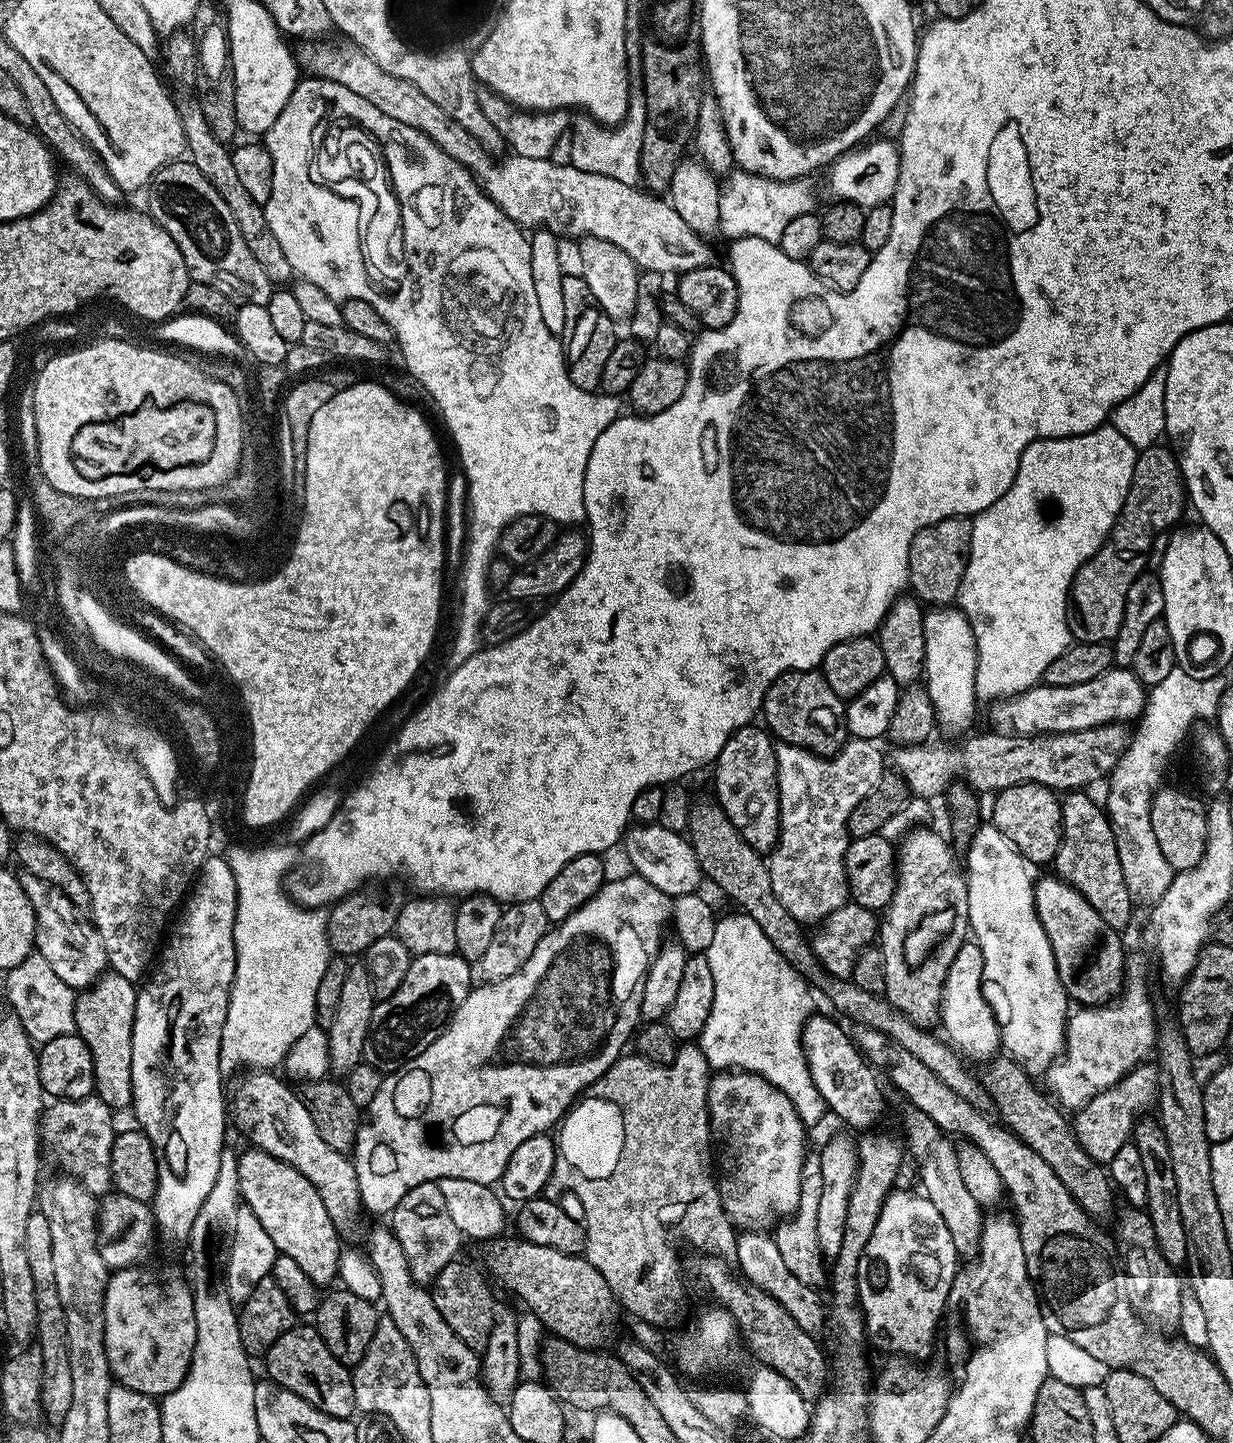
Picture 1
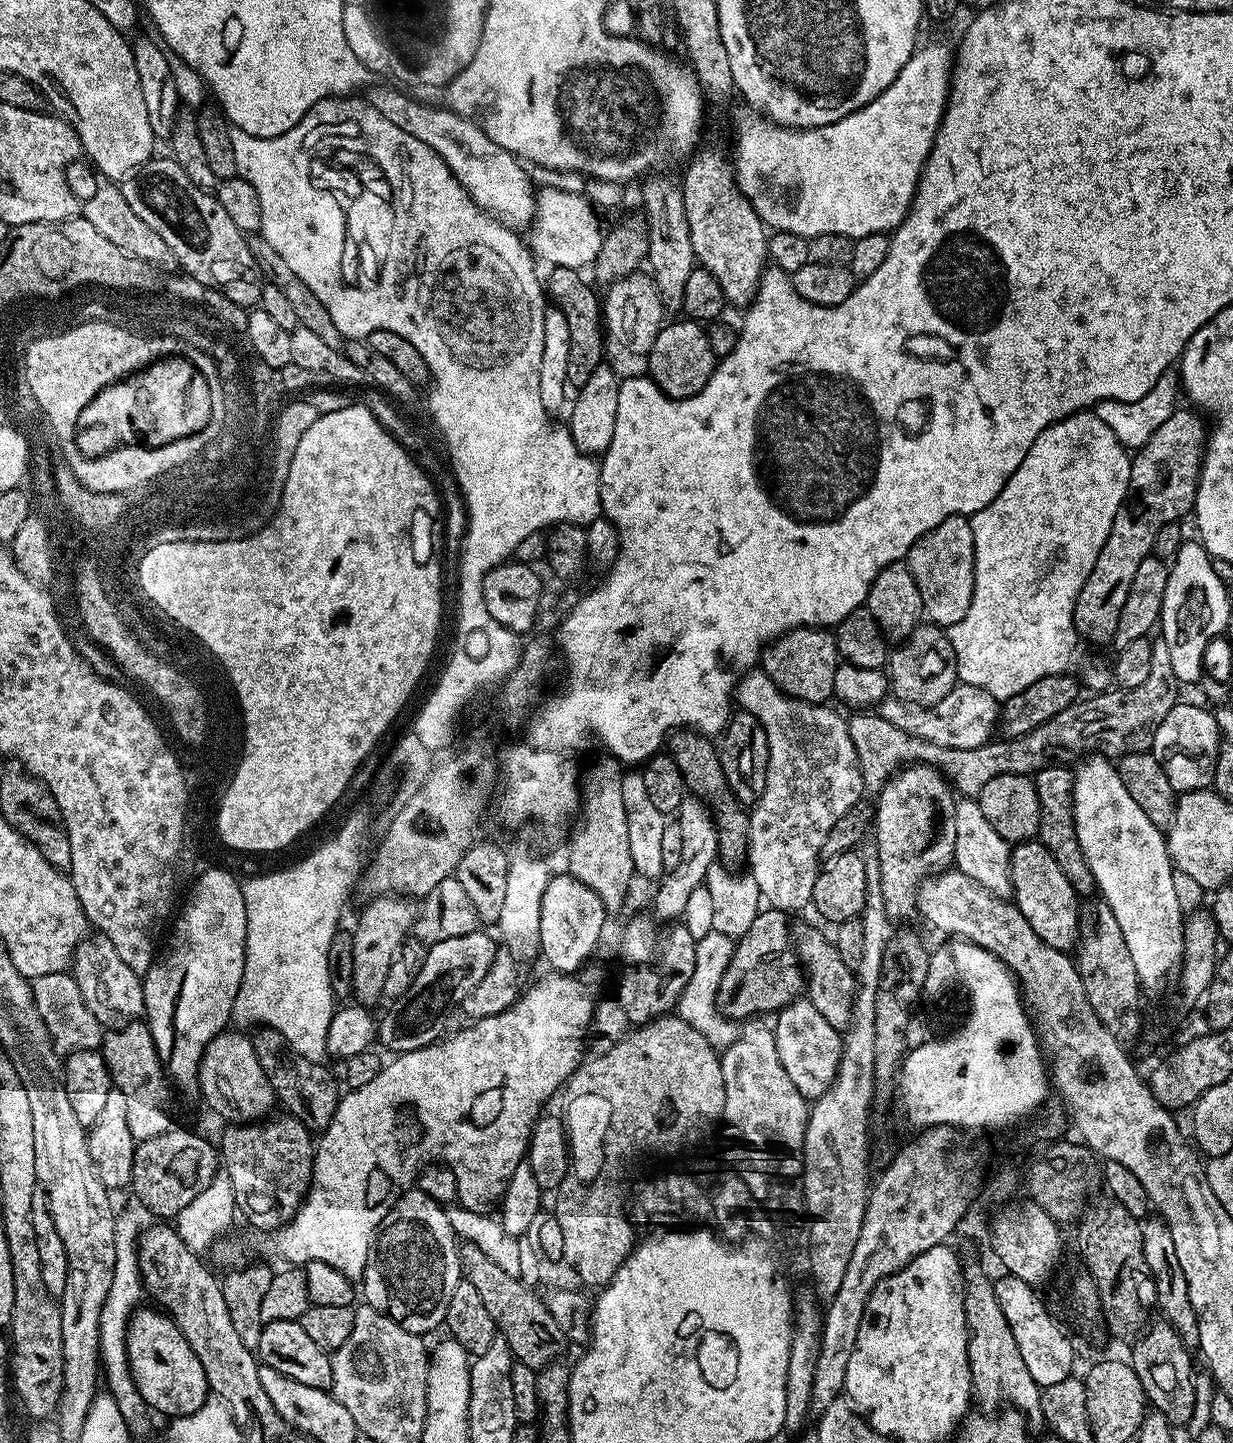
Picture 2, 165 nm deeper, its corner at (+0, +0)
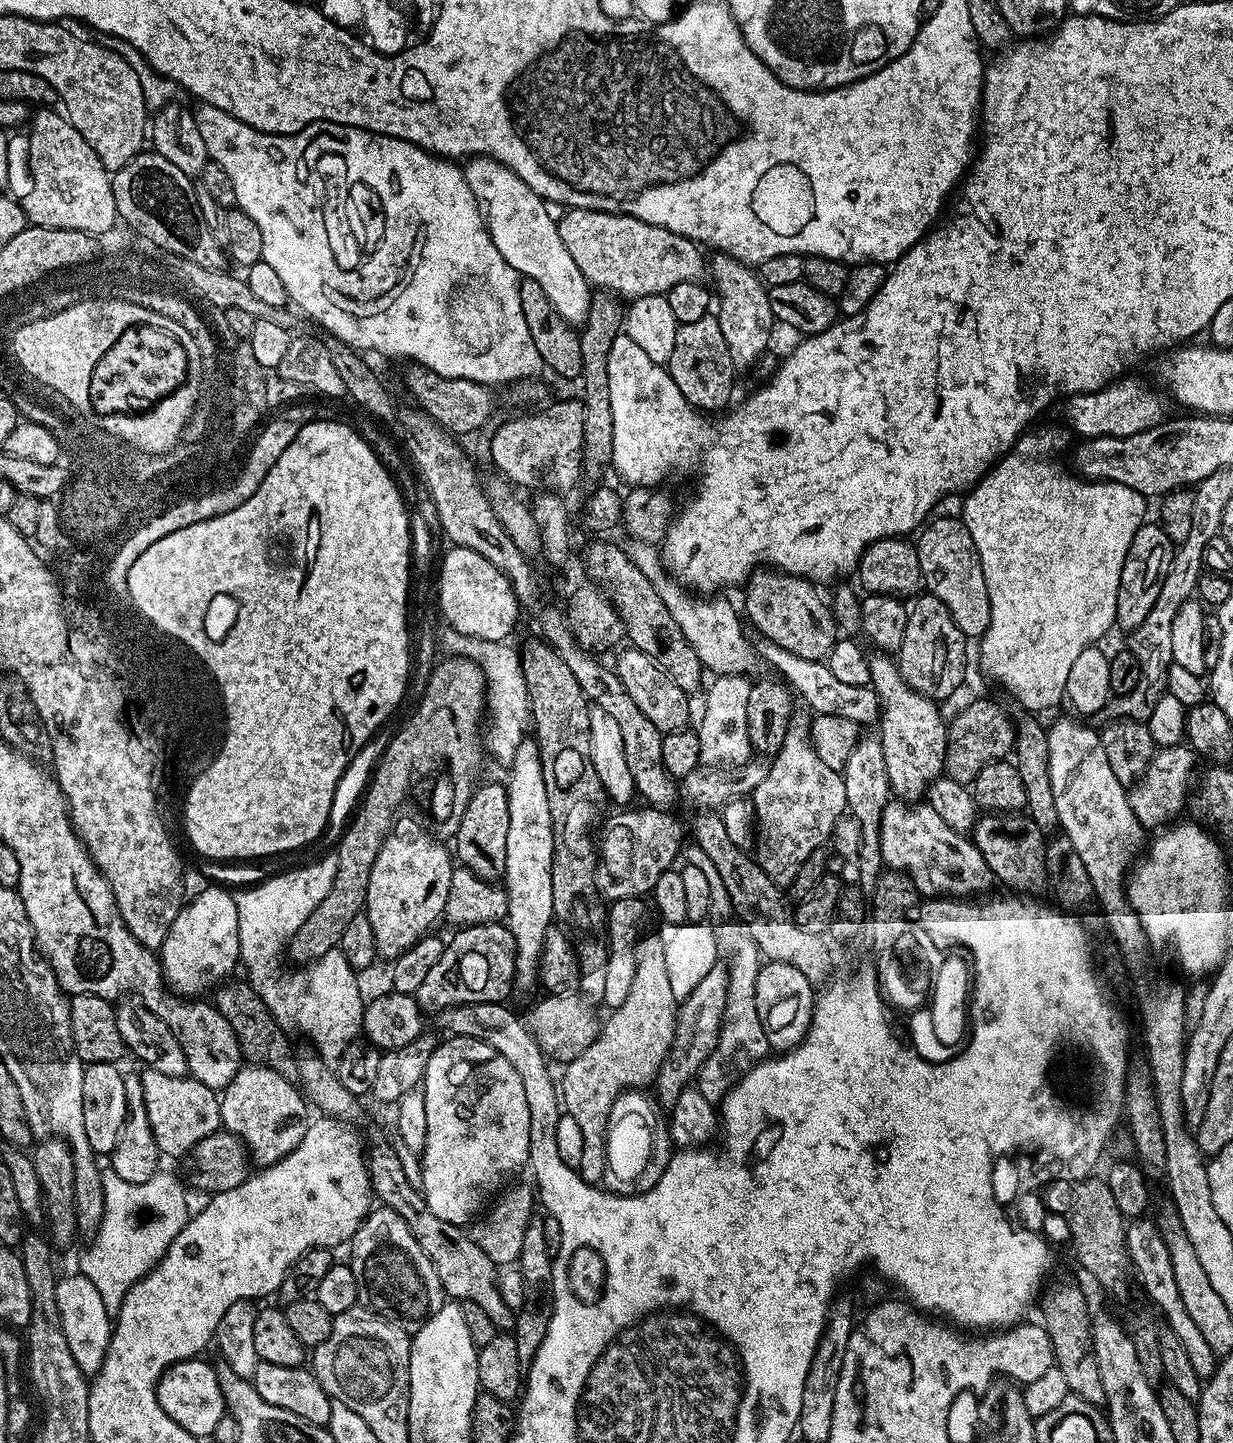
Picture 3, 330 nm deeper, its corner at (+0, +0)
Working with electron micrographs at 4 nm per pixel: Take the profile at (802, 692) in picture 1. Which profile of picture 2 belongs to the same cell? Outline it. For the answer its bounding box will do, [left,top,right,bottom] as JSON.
[758,628,840,704]

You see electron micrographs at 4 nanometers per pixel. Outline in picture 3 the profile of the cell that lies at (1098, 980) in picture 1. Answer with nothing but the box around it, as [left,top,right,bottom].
[970,812,1046,894]

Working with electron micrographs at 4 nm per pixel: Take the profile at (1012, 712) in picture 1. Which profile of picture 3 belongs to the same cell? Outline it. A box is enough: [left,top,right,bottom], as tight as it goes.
[754,638,879,726]

